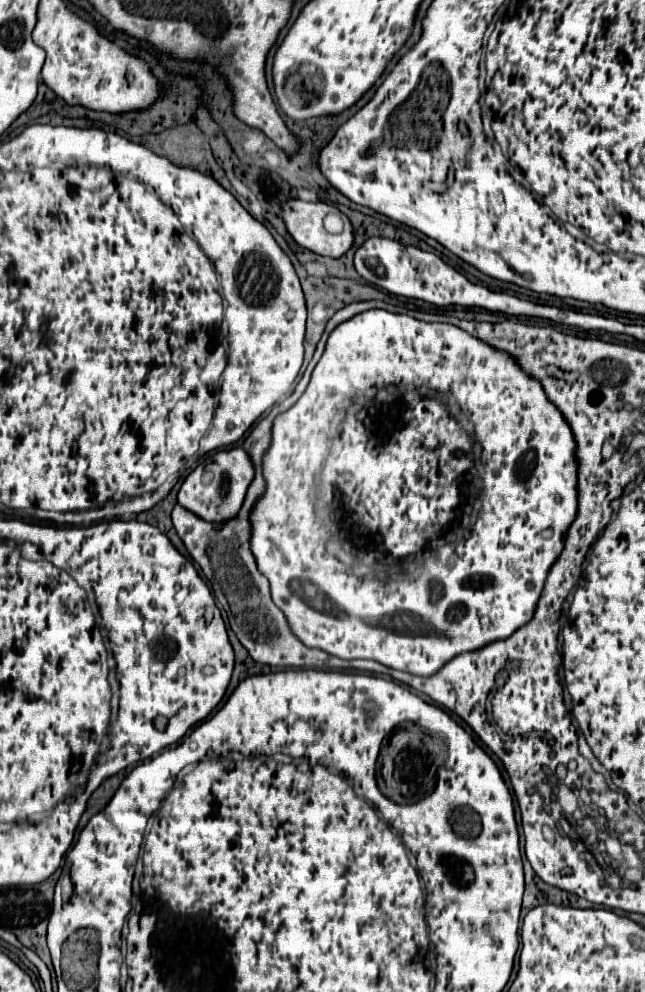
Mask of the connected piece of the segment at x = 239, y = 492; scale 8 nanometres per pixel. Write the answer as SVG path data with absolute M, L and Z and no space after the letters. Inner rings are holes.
M241 446L213 452L207 460L203 460L181 484L179 488L179 504L203 520L209 522L223 522L233 518L245 498L247 486L253 480L253 464L247 456L247 452ZM211 464L211 466L209 466Z

